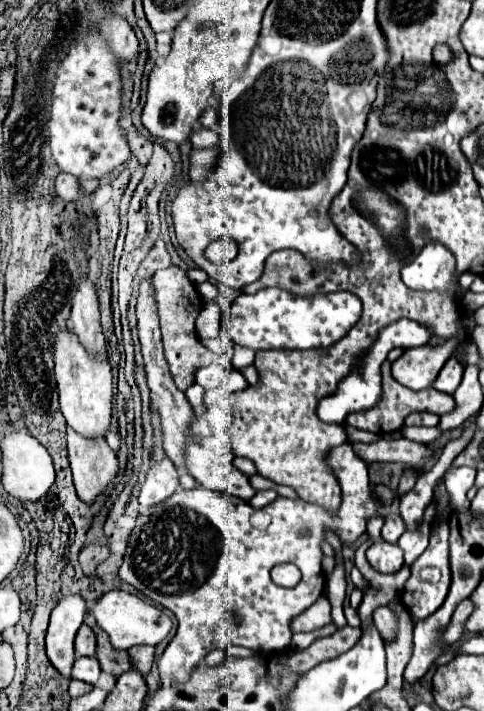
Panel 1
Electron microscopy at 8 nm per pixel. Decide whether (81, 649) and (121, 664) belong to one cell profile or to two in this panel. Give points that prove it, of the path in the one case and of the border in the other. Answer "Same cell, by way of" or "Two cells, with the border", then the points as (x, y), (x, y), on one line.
Two cells, with the border (90, 623), (97, 637), (96, 656)

